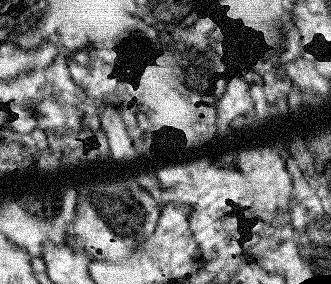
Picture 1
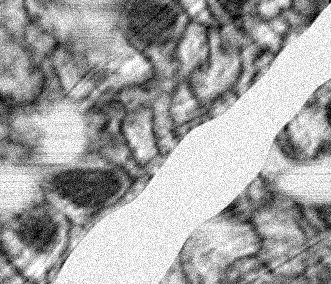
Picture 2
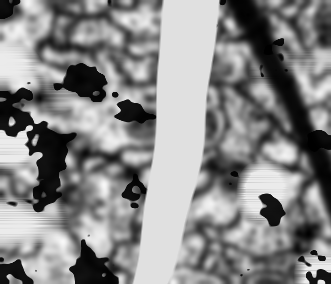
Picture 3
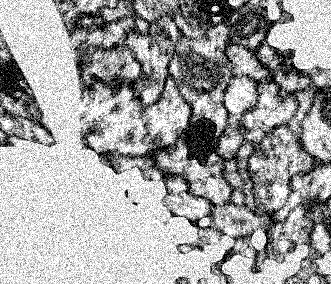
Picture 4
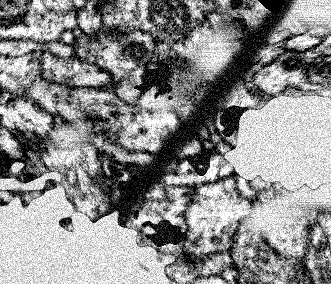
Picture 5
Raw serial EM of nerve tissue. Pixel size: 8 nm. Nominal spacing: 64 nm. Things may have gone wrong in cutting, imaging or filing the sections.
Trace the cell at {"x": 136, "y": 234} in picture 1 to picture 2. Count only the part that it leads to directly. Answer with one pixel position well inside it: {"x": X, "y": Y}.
{"x": 84, "y": 191}

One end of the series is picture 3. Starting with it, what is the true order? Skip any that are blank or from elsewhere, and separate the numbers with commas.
3, 4, 5, 2, 1

